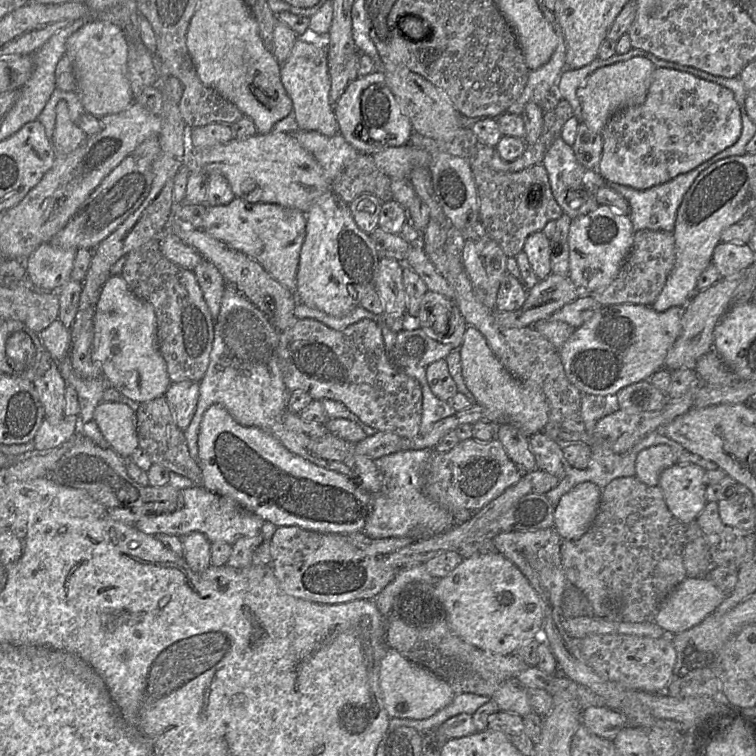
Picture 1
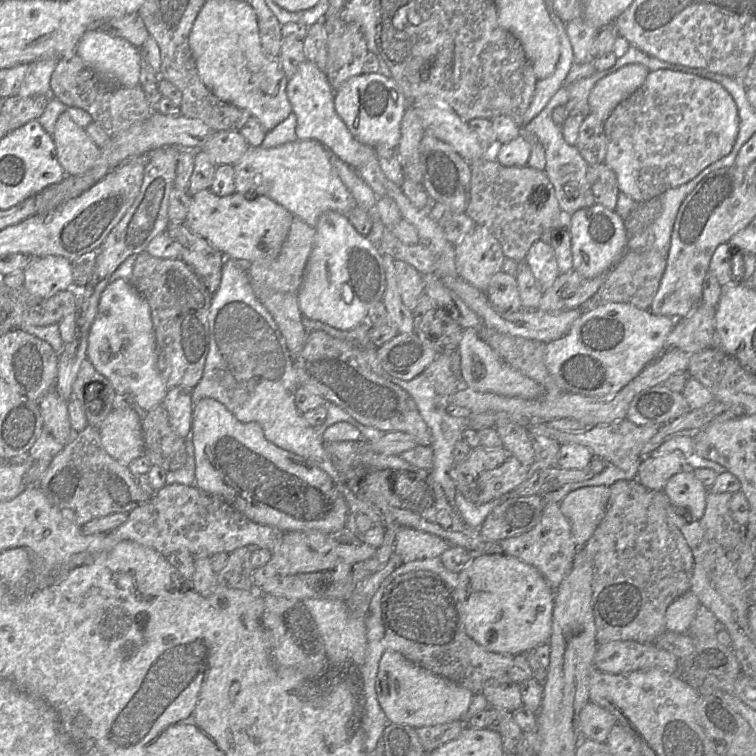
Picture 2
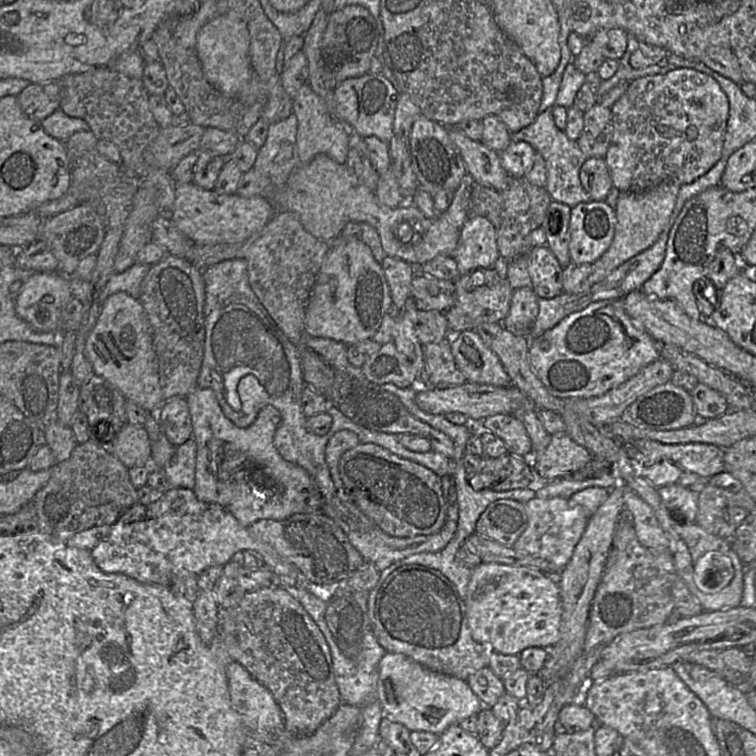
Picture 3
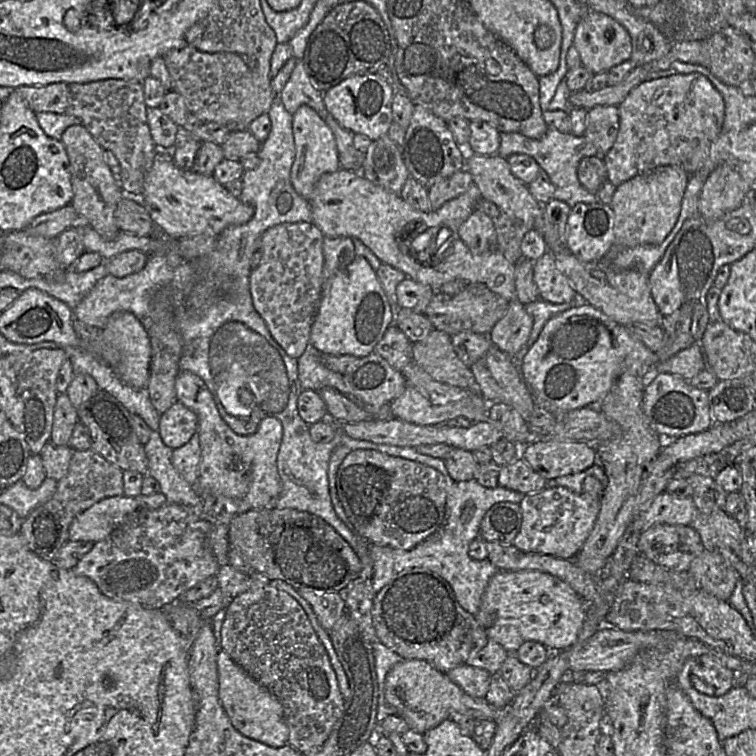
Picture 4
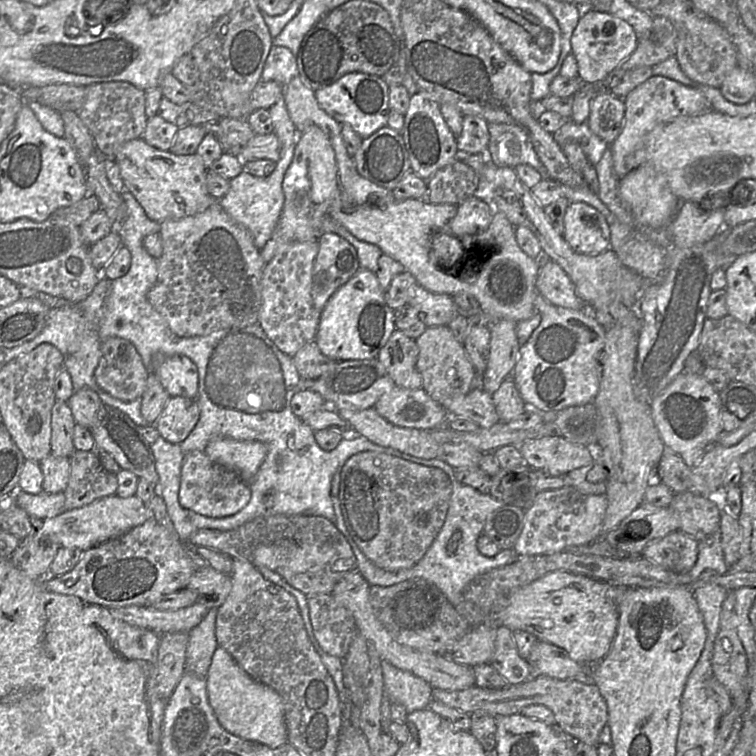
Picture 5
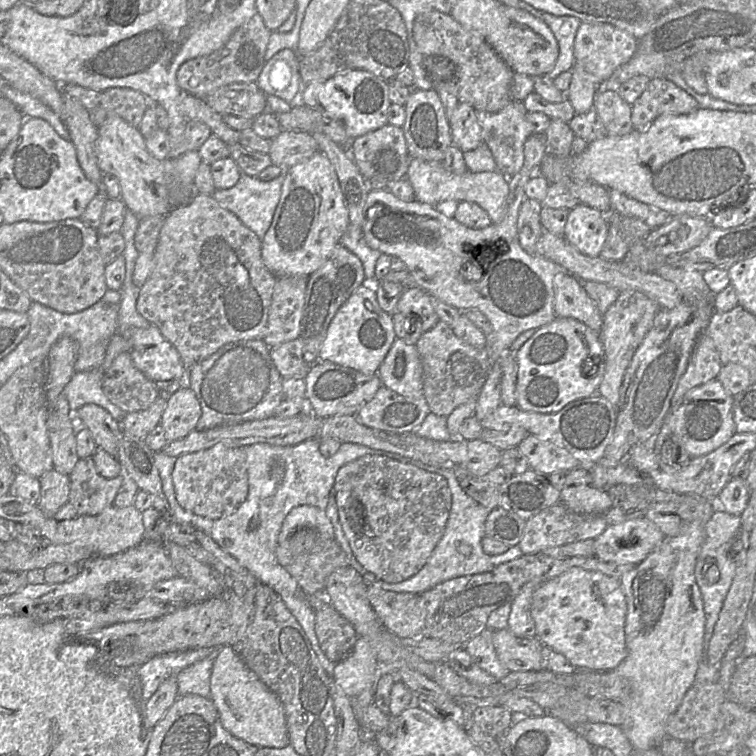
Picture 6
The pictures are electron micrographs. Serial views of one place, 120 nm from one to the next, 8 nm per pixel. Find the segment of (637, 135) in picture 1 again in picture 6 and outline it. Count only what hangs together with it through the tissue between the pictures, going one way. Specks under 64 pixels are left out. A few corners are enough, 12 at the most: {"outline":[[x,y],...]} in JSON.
{"outline":[[664,77],[631,104],[634,130],[660,116],[689,114],[696,100]]}

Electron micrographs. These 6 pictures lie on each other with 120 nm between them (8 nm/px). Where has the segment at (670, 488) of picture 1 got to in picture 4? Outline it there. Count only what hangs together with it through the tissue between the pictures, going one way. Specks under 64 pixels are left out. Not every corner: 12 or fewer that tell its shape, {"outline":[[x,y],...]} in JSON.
{"outline":[[663,491],[636,517],[640,533],[656,524],[690,526],[691,497]]}

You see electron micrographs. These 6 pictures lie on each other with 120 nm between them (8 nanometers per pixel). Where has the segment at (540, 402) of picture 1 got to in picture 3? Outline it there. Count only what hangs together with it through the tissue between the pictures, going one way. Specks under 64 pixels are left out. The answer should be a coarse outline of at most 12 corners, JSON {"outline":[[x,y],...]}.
{"outline":[[475,330],[450,334],[467,382],[512,386],[501,361]]}

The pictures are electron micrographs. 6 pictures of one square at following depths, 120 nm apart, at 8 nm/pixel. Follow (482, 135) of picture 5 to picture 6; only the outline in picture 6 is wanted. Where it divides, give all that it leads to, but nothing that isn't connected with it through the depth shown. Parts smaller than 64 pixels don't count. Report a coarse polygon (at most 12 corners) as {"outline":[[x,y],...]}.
{"outline":[[459,102],[449,125],[462,152],[483,142],[477,111]]}

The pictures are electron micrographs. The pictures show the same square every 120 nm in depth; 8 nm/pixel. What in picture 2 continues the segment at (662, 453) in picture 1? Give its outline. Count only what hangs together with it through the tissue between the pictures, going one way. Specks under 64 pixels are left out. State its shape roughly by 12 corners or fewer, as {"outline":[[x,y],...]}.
{"outline":[[684,455],[641,460],[636,479],[662,491],[668,479],[687,469]]}

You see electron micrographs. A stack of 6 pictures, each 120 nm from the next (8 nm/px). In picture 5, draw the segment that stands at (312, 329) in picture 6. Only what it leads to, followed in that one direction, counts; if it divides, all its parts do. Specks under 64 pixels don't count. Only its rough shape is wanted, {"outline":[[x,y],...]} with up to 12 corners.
{"outline":[[322,233],[311,298],[322,312],[359,268],[347,240]]}

